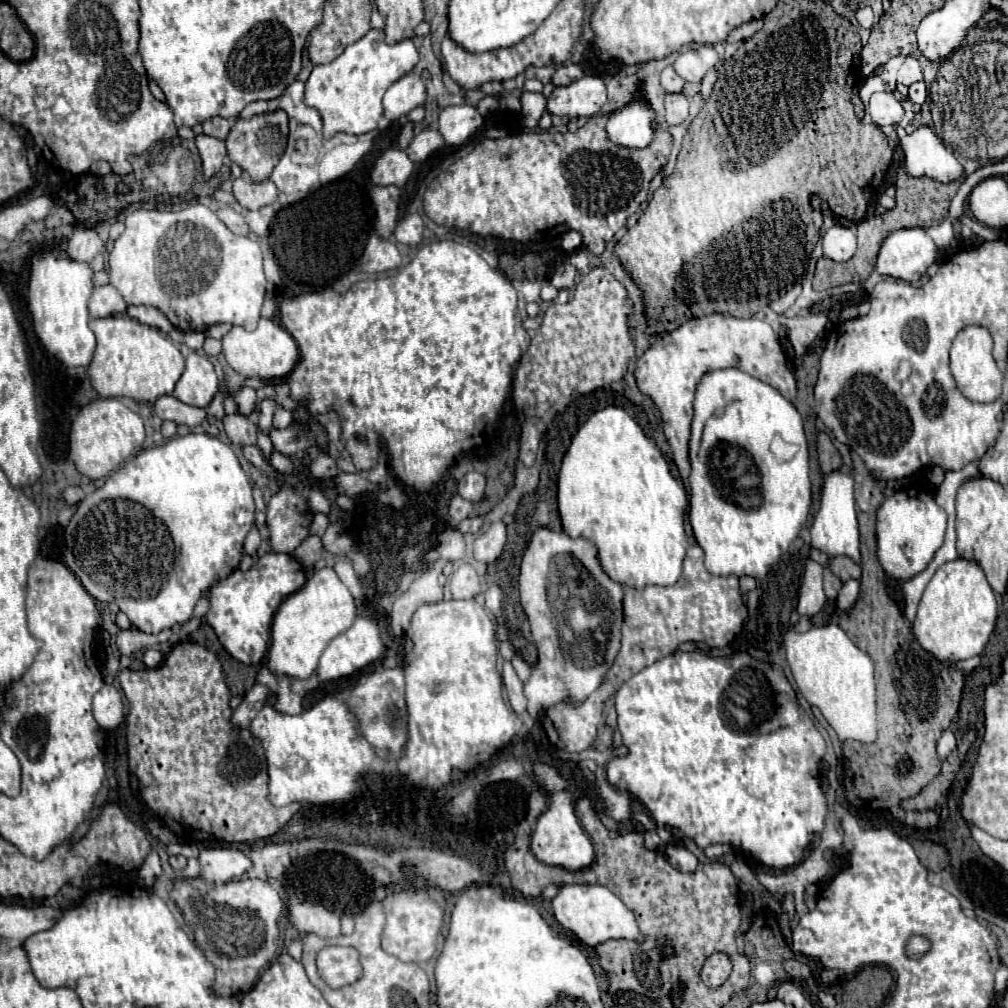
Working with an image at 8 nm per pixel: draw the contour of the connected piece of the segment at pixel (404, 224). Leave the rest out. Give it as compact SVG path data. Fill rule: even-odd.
M417 213L405 215L405 217L397 223L397 227L395 227L395 231L393 231L395 239L397 239L399 243L407 243L407 245L417 245L417 243L421 241L421 233L423 233L423 219L421 219L421 215L417 215Z

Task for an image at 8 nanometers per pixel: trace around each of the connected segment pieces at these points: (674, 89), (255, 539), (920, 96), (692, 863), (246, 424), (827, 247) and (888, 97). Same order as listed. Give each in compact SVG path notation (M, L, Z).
M665 67L661 73L661 87L669 93L679 93L683 89L685 81L675 73L673 67Z
M253 527L253 529L249 531L249 535L247 535L247 539L245 539L245 545L243 545L245 553L247 553L247 555L255 555L259 543L261 543L261 539L259 539L259 531L257 531L257 527Z
M924 81L913 83L909 86L908 97L909 101L913 101L915 105L923 105L928 97L928 88Z
M667 845L665 849L665 857L669 859L669 863L673 867L677 867L679 871L693 871L697 867L697 857L685 849L685 847L679 847L679 845Z
M239 413L233 415L225 415L223 417L223 427L225 433L229 435L229 439L235 445L251 445L255 443L255 423Z
M835 225L823 235L823 253L833 261L849 261L857 249L855 233L847 227Z
M875 93L869 101L869 113L875 125L897 125L903 119L903 105L893 93Z

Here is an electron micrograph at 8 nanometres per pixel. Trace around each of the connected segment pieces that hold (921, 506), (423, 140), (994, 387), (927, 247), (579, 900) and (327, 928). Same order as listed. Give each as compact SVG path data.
M897 491L895 495L887 497L879 511L877 511L877 557L881 567L887 575L895 579L911 579L913 575L919 575L933 559L935 551L941 547L943 537L947 529L947 513L943 507L939 507L933 499L933 495L925 491Z
M423 129L423 131L419 131L415 137L413 137L413 141L411 141L411 145L409 145L409 157L415 161L415 163L421 163L421 161L425 161L433 151L437 151L437 149L441 149L445 145L445 141L443 141L443 137L441 137L441 133L437 131L437 129Z
M969 325L957 333L951 347L951 373L959 385L959 391L974 402L989 403L999 398L1002 391L1003 375L996 365L993 355L993 337L987 327Z
M925 229L893 231L881 245L875 271L907 283L917 283L935 263L937 247Z
M563 885L553 899L553 915L563 929L575 933L589 947L597 947L609 939L629 939L639 943L645 941L633 911L617 895L601 885Z
M297 903L291 905L291 921L299 933L317 933L321 937L341 935L341 915L329 911L321 903Z

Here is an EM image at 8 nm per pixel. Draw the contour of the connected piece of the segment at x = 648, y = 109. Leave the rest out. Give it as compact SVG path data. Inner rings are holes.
M635 97L609 117L607 135L617 147L645 149L659 127L661 117L657 111L647 101Z

